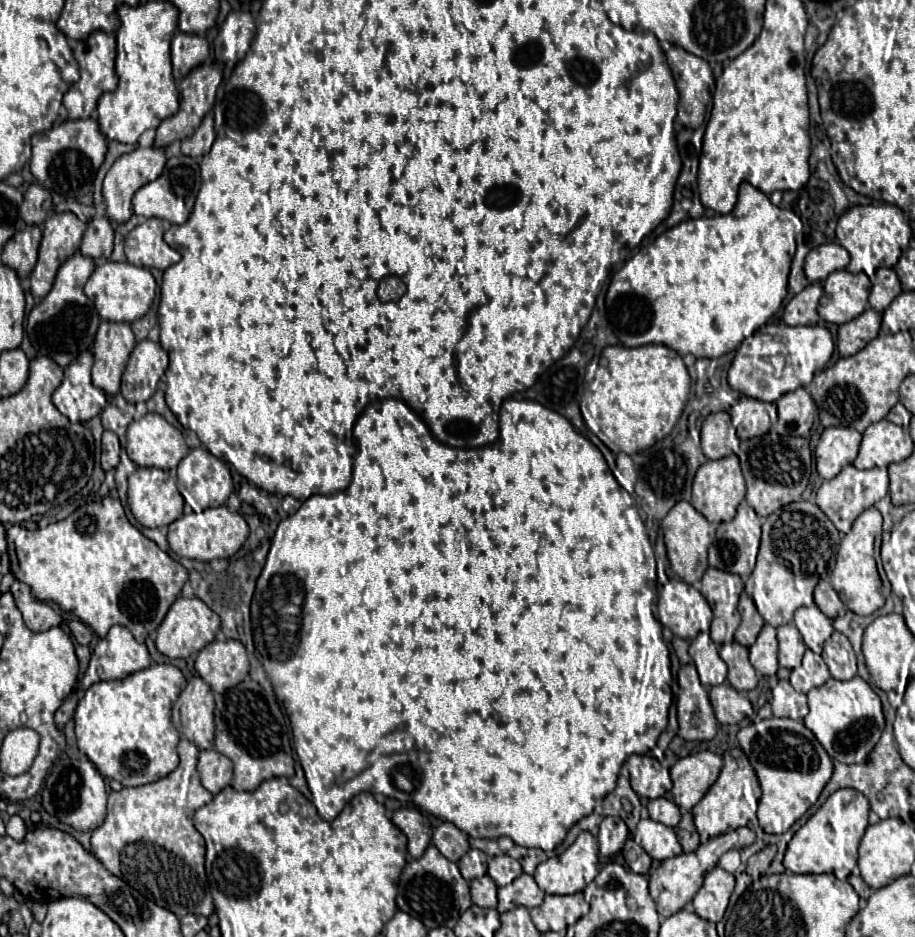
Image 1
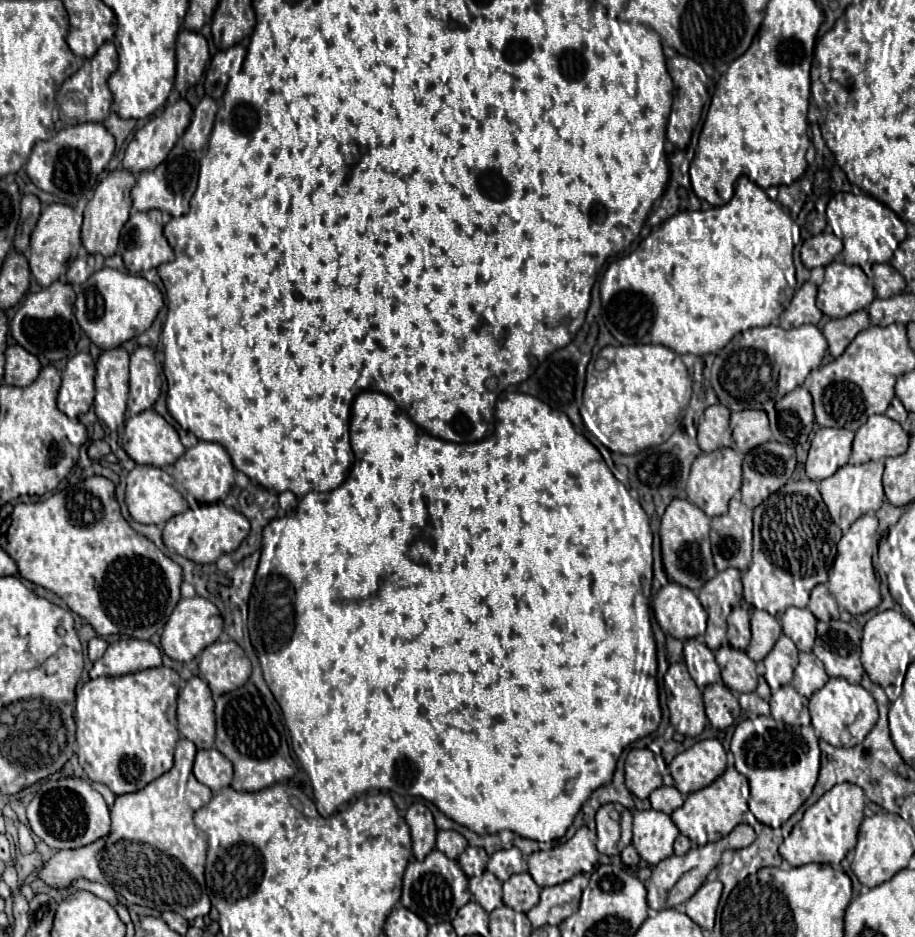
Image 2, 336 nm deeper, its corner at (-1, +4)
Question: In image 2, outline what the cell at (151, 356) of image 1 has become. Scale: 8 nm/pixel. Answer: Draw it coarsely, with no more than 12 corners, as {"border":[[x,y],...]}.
{"border":[[154,350],[130,356],[128,412],[154,406],[162,378]]}

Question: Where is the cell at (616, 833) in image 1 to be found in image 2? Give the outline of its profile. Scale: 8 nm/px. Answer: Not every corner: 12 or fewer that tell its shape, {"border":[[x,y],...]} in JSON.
{"border":[[620,804],[596,812],[598,852],[620,852]]}

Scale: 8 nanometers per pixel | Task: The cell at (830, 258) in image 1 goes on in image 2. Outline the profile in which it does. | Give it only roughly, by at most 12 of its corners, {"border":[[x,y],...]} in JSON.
{"border":[[822,232],[802,244],[806,268],[828,266],[842,252],[842,240]]}

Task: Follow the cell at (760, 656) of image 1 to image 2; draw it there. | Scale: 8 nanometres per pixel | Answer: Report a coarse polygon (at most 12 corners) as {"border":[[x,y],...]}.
{"border":[[764,610],[752,612],[746,654],[762,662],[780,638],[782,626]]}

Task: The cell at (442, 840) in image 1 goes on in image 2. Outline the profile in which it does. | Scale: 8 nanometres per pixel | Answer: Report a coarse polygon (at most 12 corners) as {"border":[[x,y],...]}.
{"border":[[454,830],[438,832],[436,848],[458,858],[468,842]]}

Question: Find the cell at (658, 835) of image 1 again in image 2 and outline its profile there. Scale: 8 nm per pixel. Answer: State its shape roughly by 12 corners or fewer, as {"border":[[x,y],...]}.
{"border":[[634,812],[632,846],[648,866],[674,854],[668,814]]}

